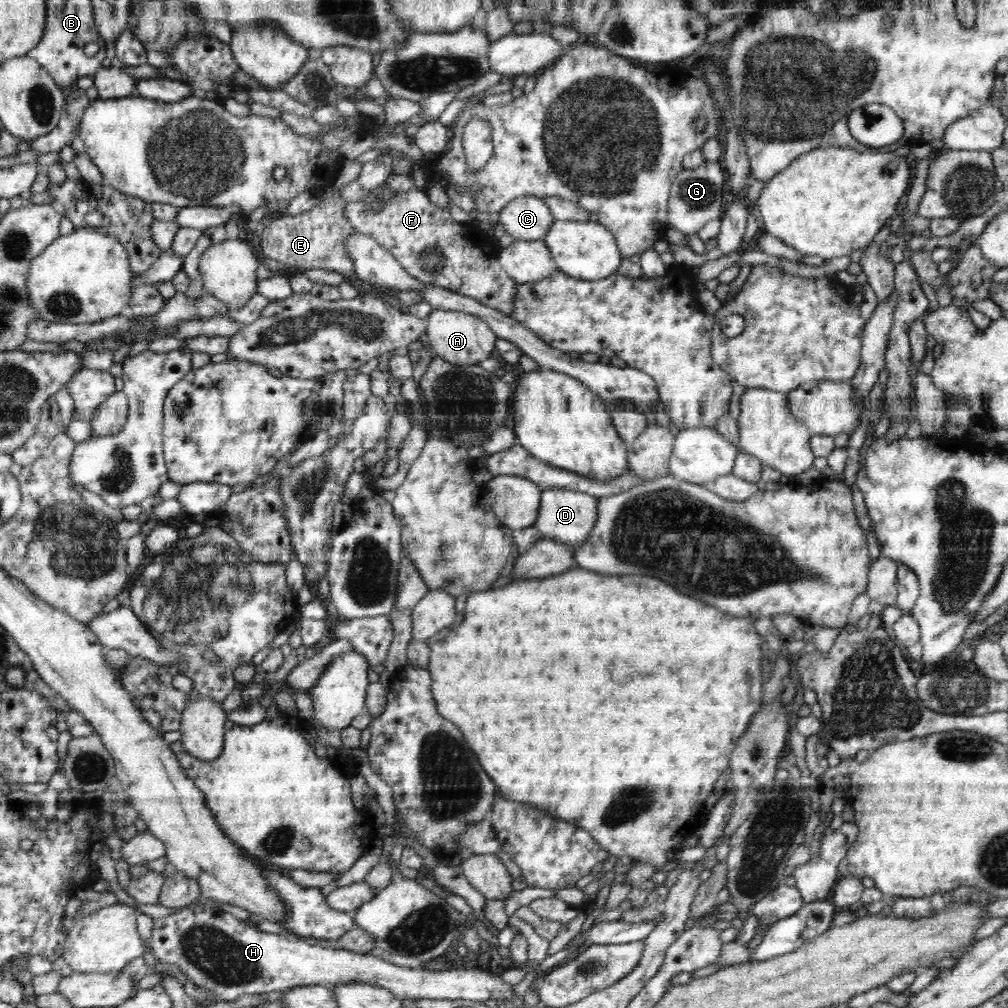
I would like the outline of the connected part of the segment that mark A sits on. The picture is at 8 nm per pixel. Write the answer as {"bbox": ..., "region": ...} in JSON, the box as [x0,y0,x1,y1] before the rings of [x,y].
{"bbox":[426,309,496,365],"region":[[[434,309],[426,318],[426,332],[430,348],[445,362],[459,365],[477,365],[492,357],[496,350],[496,335],[482,317],[466,313],[466,311]]]}

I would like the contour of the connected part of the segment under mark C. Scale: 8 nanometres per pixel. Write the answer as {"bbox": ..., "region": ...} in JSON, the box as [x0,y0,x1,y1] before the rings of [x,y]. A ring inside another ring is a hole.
{"bbox":[499,195,555,240],"region":[[[526,195],[509,202],[499,212],[499,222],[513,240],[541,239],[555,219],[543,197]]]}

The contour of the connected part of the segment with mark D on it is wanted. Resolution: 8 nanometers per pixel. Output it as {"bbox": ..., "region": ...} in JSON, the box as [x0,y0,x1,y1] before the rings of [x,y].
{"bbox":[534,489,598,549],"region":[[[546,489],[541,492],[539,513],[534,526],[546,539],[572,545],[576,549],[589,537],[597,519],[598,501],[596,497],[575,490]]]}

